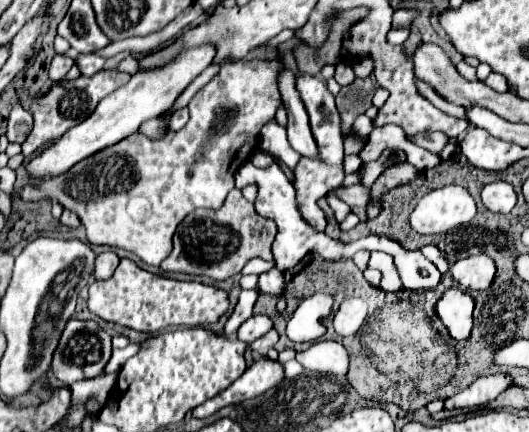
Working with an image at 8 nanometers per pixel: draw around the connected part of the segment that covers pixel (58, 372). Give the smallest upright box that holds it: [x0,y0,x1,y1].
[50,318,112,386]

